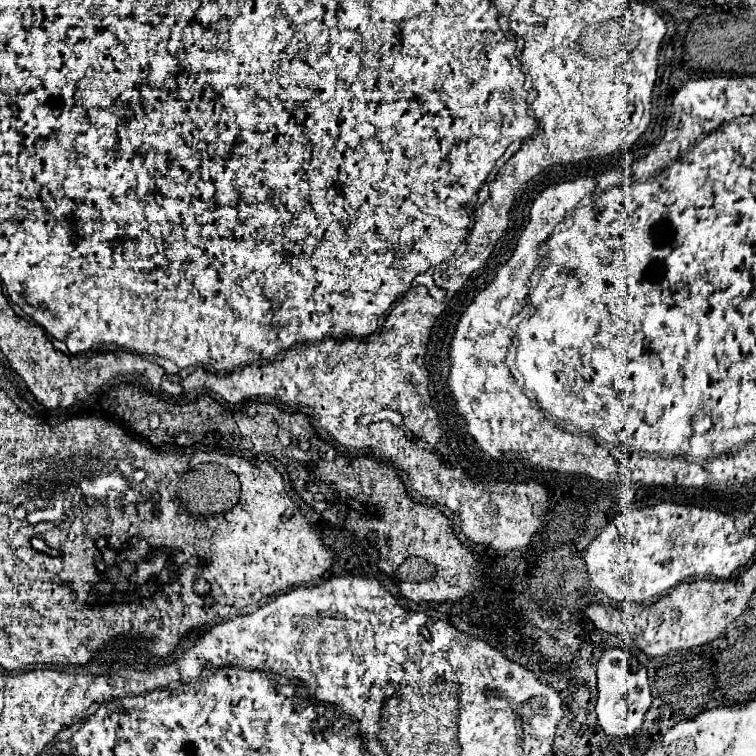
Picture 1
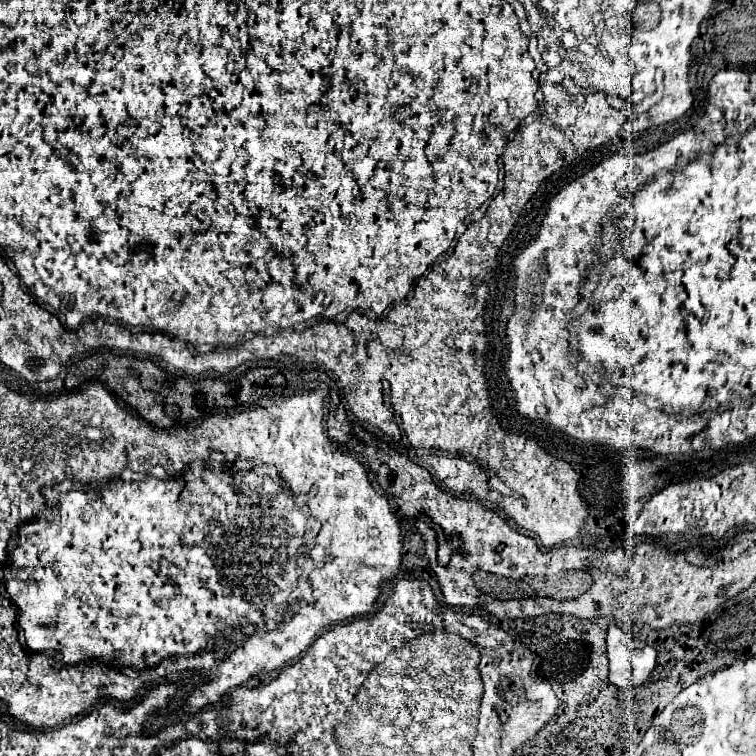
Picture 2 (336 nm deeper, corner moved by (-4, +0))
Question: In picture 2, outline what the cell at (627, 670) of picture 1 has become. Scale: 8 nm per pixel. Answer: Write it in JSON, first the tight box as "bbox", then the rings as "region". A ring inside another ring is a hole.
{"bbox":[607,625,655,689],"region":[[[617,625],[607,629],[607,659],[609,681],[619,689],[639,687],[655,669],[655,649],[629,637]]]}

